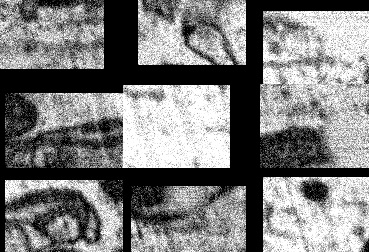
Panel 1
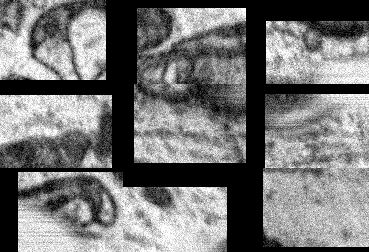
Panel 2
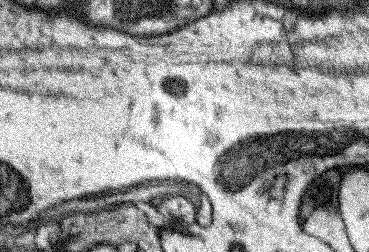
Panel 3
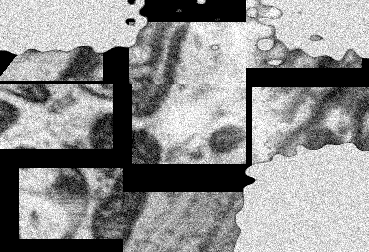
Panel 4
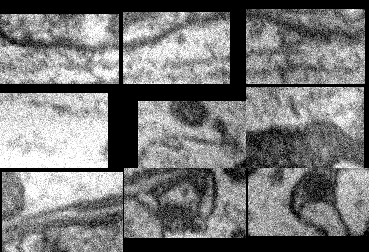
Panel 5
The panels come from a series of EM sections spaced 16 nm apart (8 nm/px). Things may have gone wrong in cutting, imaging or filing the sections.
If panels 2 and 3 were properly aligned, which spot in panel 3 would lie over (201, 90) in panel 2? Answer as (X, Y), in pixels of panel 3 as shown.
(68, 2)

